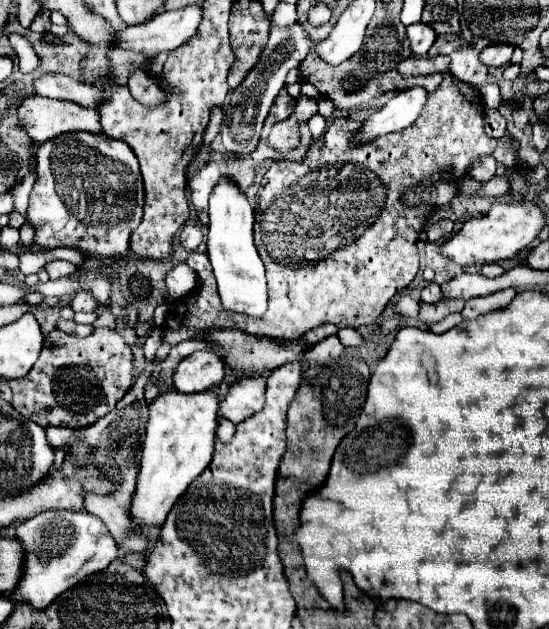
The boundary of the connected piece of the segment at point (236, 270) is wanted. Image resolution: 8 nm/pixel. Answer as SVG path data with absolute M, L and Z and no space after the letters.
M221 176L209 198L209 234L207 256L211 260L221 302L231 312L261 316L267 310L265 266L253 244L253 208L239 186Z

